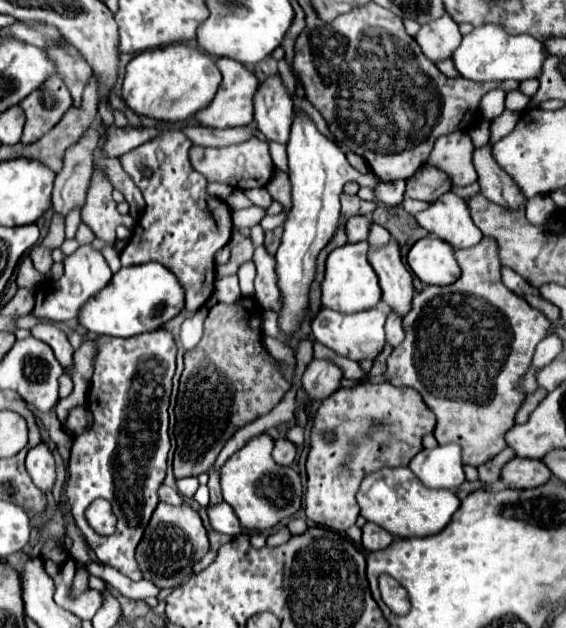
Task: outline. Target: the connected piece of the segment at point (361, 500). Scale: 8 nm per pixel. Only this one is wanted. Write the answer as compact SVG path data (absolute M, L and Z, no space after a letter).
M386 468L366 476L356 500L360 516L398 538L424 538L438 534L460 506L460 500L452 490L430 490L408 468Z

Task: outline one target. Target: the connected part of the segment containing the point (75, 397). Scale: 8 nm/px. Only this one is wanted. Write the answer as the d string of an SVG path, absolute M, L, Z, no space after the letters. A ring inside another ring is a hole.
M84 342L76 352L74 352L74 364L72 364L72 372L70 372L70 378L74 380L74 392L60 400L56 404L56 414L60 418L60 422L64 424L66 422L66 416L68 412L74 408L74 406L80 406L86 402L86 390L88 390L88 382L92 378L92 358L94 358L94 344L92 342Z

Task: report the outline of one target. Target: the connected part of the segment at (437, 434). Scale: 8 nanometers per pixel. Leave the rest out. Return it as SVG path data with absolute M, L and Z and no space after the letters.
M484 238L478 246L470 250L456 250L454 256L458 256L462 276L448 286L426 286L414 296L412 310L410 314L406 314L406 320L402 320L406 338L400 346L392 350L386 362L388 368L384 378L392 386L402 384L416 388L424 404L436 416L434 438L438 440L438 444L460 444L462 462L470 466L480 466L482 462L488 462L506 448L506 444L502 442L502 434L510 430L510 426L514 426L514 414L526 398L522 392L516 390L516 382L528 370L536 344L546 336L550 328L550 320L502 284L502 264L494 240Z

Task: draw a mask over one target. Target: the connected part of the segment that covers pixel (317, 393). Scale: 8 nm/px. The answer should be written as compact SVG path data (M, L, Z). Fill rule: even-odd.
M312 360L302 376L304 392L310 400L326 400L340 388L342 370L328 360Z

